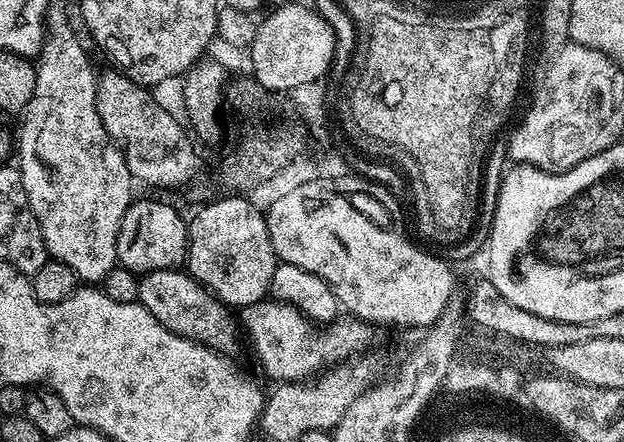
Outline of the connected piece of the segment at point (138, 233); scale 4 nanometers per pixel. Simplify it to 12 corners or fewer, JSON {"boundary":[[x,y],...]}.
{"boundary":[[137,198],[116,238],[127,271],[179,268],[188,223],[160,199]]}

